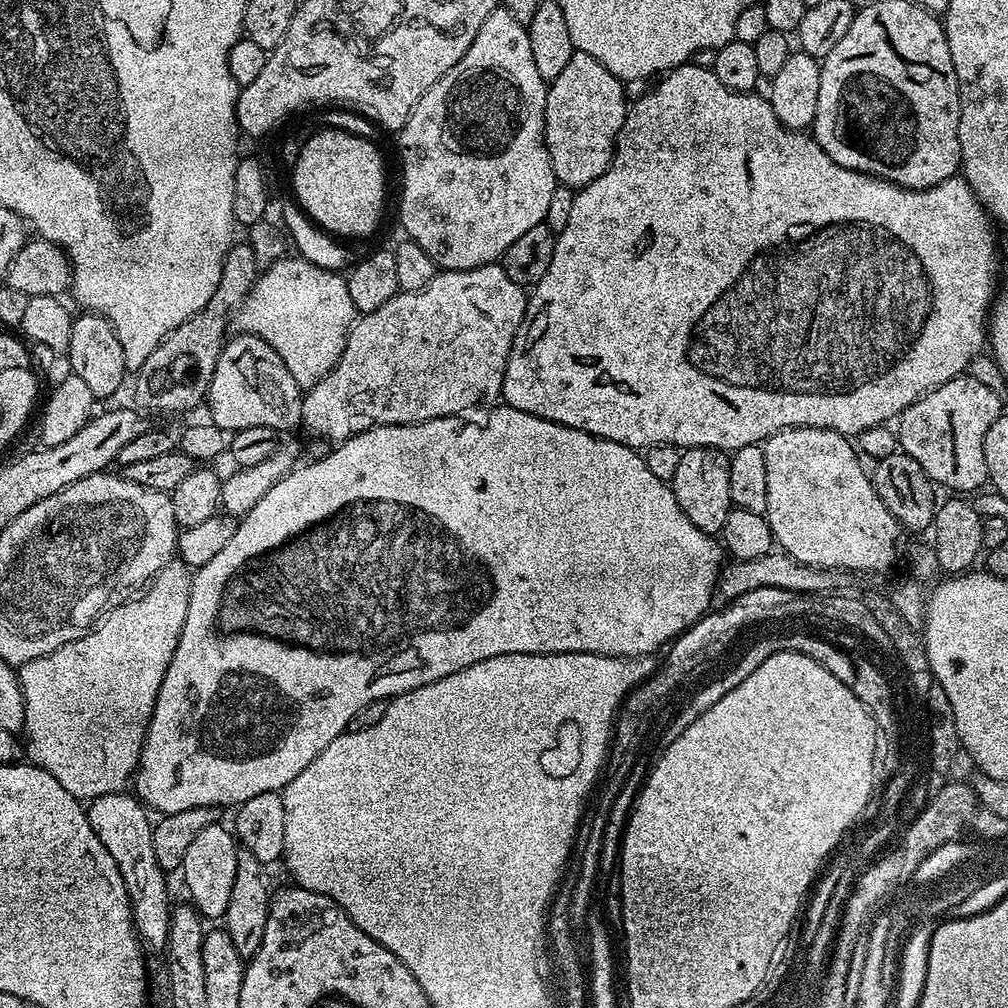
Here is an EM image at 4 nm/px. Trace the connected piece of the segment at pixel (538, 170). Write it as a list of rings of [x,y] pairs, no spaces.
[[[497,6],[488,15],[486,22],[482,22],[482,30],[470,42],[466,54],[414,106],[410,118],[406,118],[406,126],[398,134],[400,140],[400,160],[404,163],[404,189],[400,192],[400,224],[404,227],[404,236],[413,240],[441,269],[457,272],[470,270],[478,266],[497,263],[503,257],[504,251],[526,230],[544,223],[546,210],[550,207],[550,198],[556,189],[556,175],[550,166],[550,154],[544,141],[544,115],[546,114],[546,94],[548,84],[538,74],[538,66],[534,66],[534,53],[530,50],[530,38],[525,24],[518,22],[510,10]]]

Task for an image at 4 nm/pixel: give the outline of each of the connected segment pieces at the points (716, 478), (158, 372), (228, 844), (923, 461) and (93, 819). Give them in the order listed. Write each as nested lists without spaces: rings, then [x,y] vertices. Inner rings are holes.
[[[686,448],[678,458],[678,471],[670,482],[670,487],[678,506],[698,526],[698,530],[718,534],[726,522],[726,514],[734,507],[730,498],[729,457],[718,448]]]
[[[234,242],[224,255],[224,265],[212,303],[202,311],[191,316],[182,326],[178,326],[165,338],[142,362],[135,373],[137,409],[156,416],[176,416],[179,412],[188,412],[205,403],[210,378],[218,362],[220,352],[224,349],[226,335],[224,327],[228,324],[228,315],[235,313],[244,303],[249,292],[256,284],[256,277],[262,271],[261,263],[247,242]],[[145,408],[145,409],[144,409]],[[153,412],[153,413],[152,413]]]
[[[217,822],[206,826],[206,830],[202,830],[194,842],[190,842],[190,850],[186,850],[182,865],[184,884],[188,887],[187,899],[208,922],[219,921],[226,914],[226,906],[230,906],[230,893],[234,887],[234,874],[238,874],[238,841],[222,824]]]
[[[969,374],[955,376],[942,386],[931,388],[924,396],[918,399],[898,417],[898,448],[899,451],[910,454],[922,470],[932,479],[933,485],[941,489],[953,488],[953,493],[968,494],[964,492],[975,493],[983,489],[988,484],[988,471],[986,470],[986,454],[984,453],[984,443],[986,442],[986,430],[994,426],[994,422],[1000,416],[1002,411],[1002,396],[996,393],[982,382],[978,382],[976,377]]]
[[[122,791],[98,797],[87,805],[86,811],[90,830],[98,834],[102,846],[110,850],[110,858],[118,862],[118,870],[130,898],[132,925],[136,927],[136,935],[140,937],[141,945],[147,951],[149,948],[152,952],[163,953],[168,947],[169,877],[162,870],[162,866],[158,866],[158,858],[154,855],[153,821],[148,820],[149,809],[145,808],[135,795]]]

